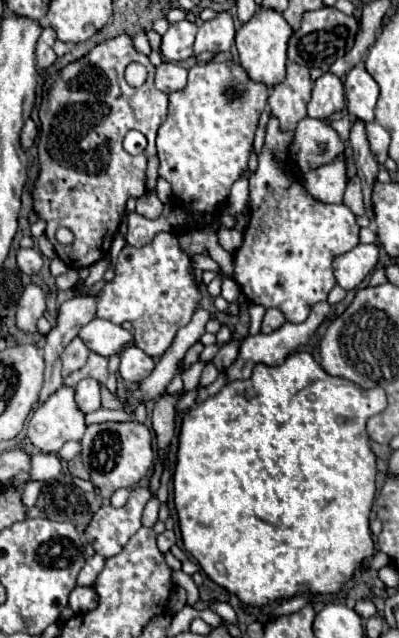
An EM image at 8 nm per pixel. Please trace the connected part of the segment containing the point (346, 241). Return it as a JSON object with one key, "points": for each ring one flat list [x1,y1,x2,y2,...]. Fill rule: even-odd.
{"points":[[269,118,265,148,259,156,259,168,249,178,249,224,245,230,243,246,233,254,235,262,235,282,241,286,245,298,253,304,261,304,265,308,279,308,287,322,299,324,305,322,313,304,327,300,329,290,337,284,333,276,331,262,335,256,349,252,359,244,359,226,355,222,353,212,345,204,321,204,305,194,301,186,299,174,289,164,281,168,277,158,289,158,289,142,293,140,293,132,281,134,277,118]]}

